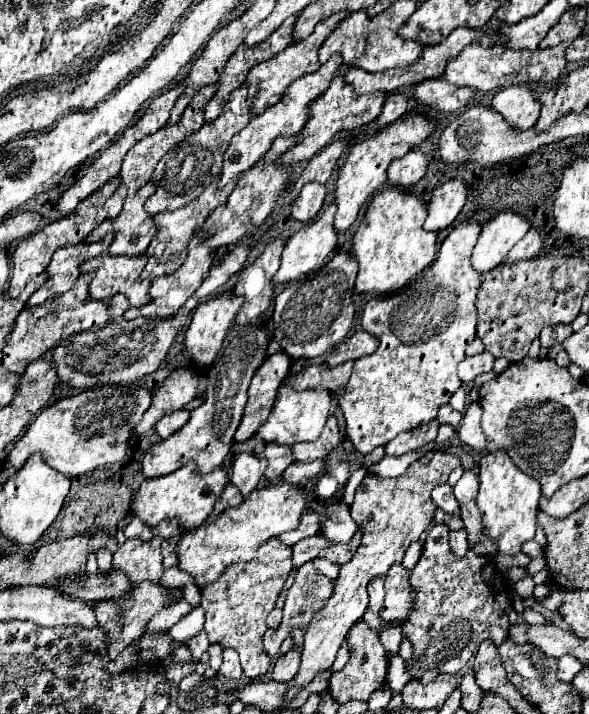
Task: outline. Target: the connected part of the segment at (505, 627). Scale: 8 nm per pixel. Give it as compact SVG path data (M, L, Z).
M435 524L423 542L419 562L411 570L417 600L411 616L403 624L403 636L411 640L415 648L407 672L423 684L439 674L455 674L461 670L483 640L491 640L499 646L509 636L511 626L511 588L505 584L493 558L475 552L473 546L467 548L463 558L457 558L449 548L449 532L447 524Z

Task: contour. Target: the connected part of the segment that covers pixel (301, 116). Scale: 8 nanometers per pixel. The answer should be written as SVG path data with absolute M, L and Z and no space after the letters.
M335 54L335 56L329 58L329 62L325 62L317 72L293 80L291 86L289 86L289 88L285 90L285 94L281 96L281 102L277 102L277 106L269 106L269 110L265 110L263 114L255 116L239 134L235 134L235 136L231 138L231 144L229 144L229 148L227 148L225 154L223 154L223 170L221 170L221 176L219 176L219 188L227 186L233 178L239 178L239 176L241 176L243 172L247 172L253 164L257 164L257 162L265 156L265 152L269 150L269 146L273 144L273 140L275 140L277 136L287 136L287 138L289 138L289 136L295 136L295 134L303 128L303 124L305 124L305 120L307 120L307 116L309 116L309 114L307 114L309 102L315 100L315 98L319 98L319 96L327 90L327 86L331 84L331 80L333 80L333 76L335 76L335 70L337 70L341 64L343 64L341 54Z

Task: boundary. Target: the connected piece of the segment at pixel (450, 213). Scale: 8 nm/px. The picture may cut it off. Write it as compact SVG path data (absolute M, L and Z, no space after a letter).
M451 180L435 188L431 202L427 204L427 218L423 228L433 232L445 230L461 212L465 198L467 198L467 190L463 180Z

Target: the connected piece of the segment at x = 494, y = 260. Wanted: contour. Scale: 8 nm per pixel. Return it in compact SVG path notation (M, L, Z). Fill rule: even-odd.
M513 212L497 214L491 222L483 226L477 244L473 246L471 254L473 270L489 272L495 266L499 266L505 254L525 236L529 228L531 224Z

